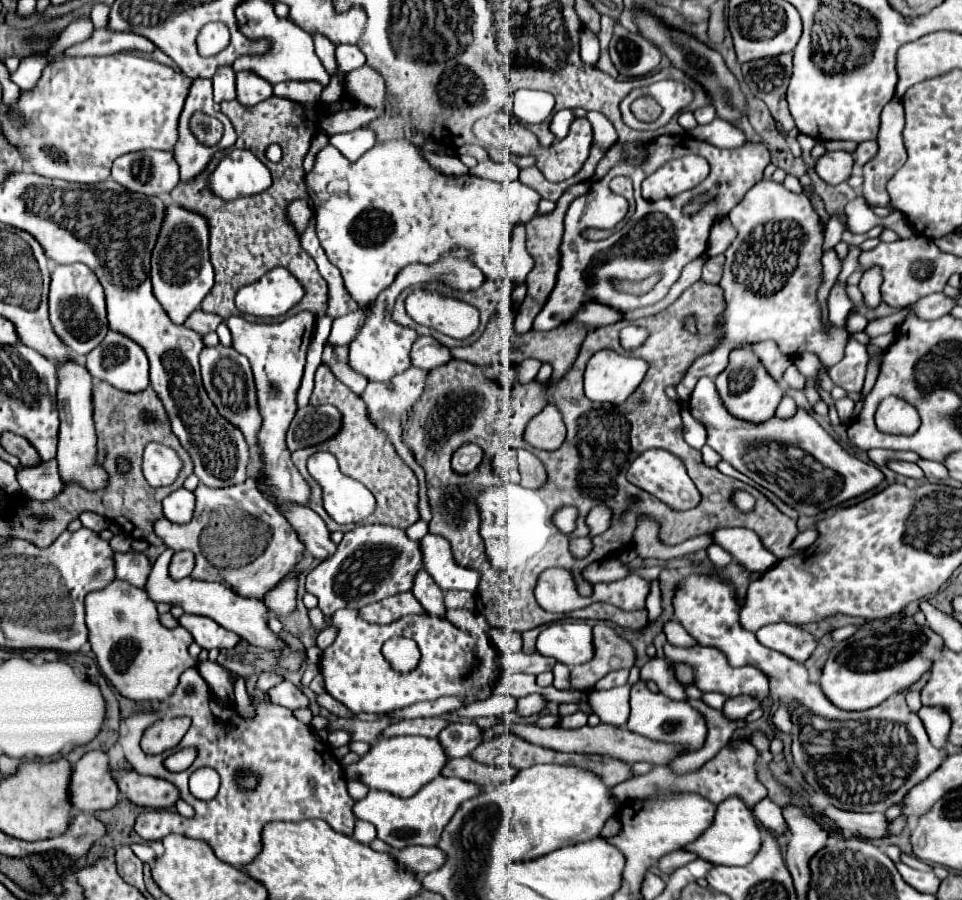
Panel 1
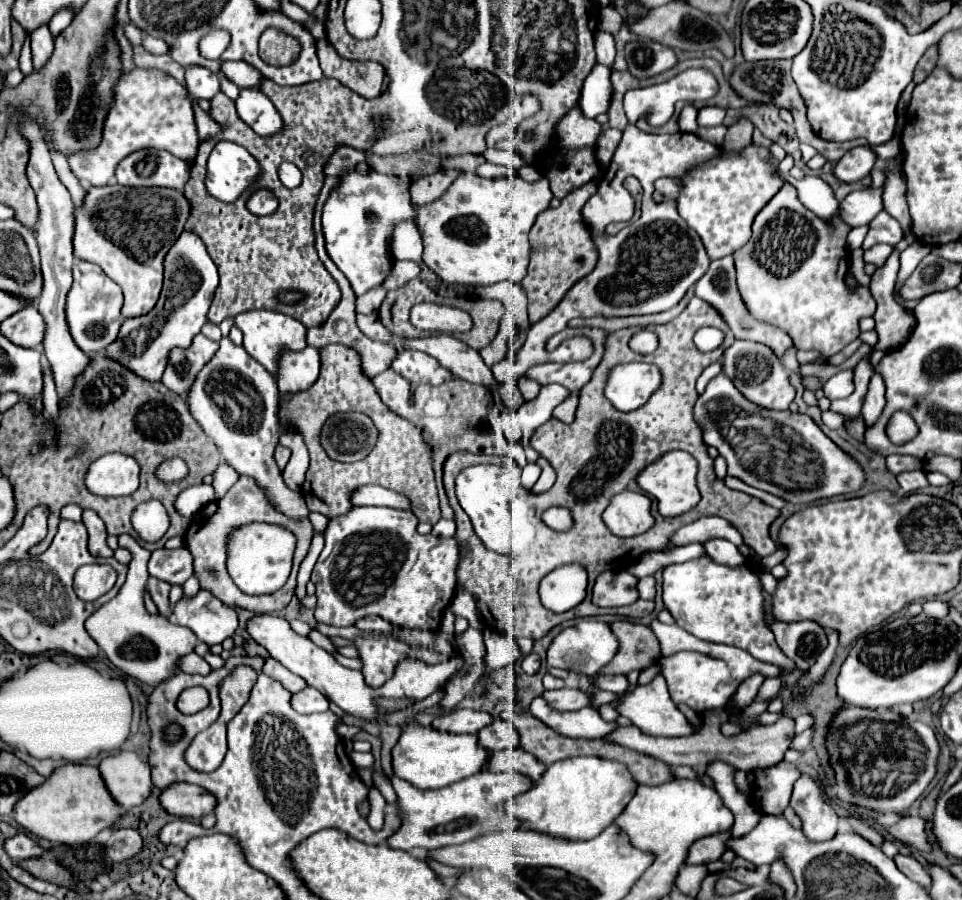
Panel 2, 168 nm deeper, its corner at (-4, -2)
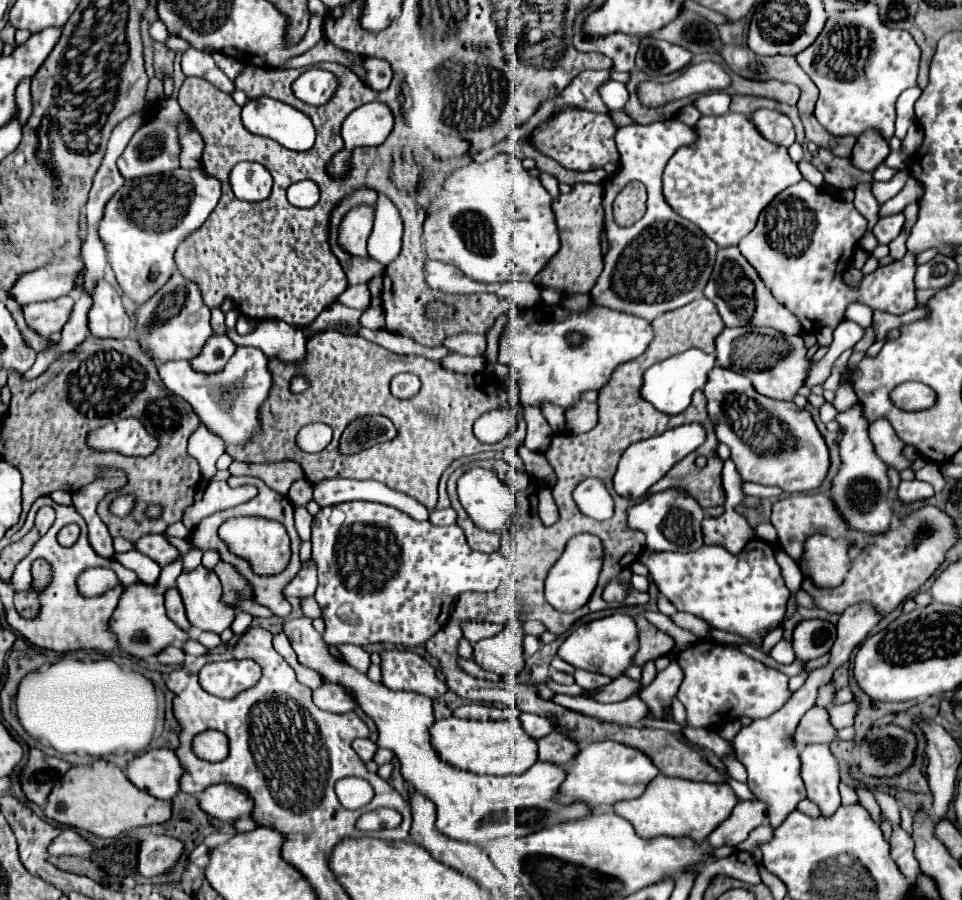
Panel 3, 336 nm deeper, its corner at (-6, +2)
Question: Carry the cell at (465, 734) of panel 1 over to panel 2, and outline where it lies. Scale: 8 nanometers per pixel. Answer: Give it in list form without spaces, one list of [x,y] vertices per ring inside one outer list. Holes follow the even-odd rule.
[[[495,719],[492,725],[486,726],[486,730],[480,730],[477,736],[479,742],[482,742],[482,747],[491,752],[520,746],[520,736],[517,730],[510,722],[502,719]]]

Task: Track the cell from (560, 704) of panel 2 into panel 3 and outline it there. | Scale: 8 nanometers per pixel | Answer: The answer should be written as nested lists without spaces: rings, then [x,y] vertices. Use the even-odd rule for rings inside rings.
[[[618,676],[614,678],[608,686],[602,686],[600,690],[588,690],[586,694],[590,698],[594,698],[596,702],[620,702],[620,700],[626,700],[628,696],[636,694],[638,692],[638,682],[636,680],[630,680],[626,676]]]

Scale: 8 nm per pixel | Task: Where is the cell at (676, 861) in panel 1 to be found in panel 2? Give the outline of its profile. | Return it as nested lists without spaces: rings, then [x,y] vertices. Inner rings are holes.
[[[730,830],[696,840],[690,846],[686,864],[708,864],[708,862],[718,860],[726,852],[726,840],[728,838],[730,838]]]

